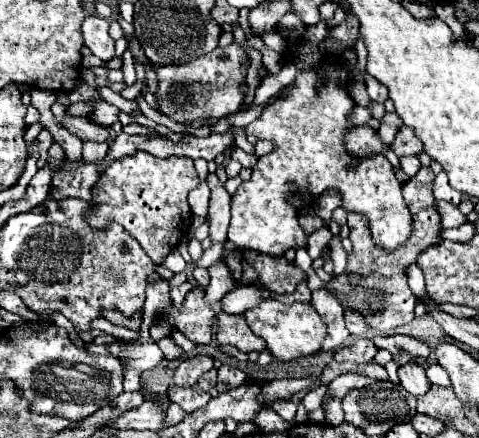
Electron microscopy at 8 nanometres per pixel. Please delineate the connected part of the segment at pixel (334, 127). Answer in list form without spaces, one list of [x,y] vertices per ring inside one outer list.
[[[322,58],[314,66],[302,68],[286,94],[280,94],[274,104],[264,106],[262,114],[246,126],[246,134],[254,134],[258,140],[270,140],[276,144],[276,148],[270,154],[258,158],[250,182],[244,182],[232,196],[232,220],[227,236],[238,248],[253,249],[270,256],[283,256],[291,248],[306,246],[306,232],[298,224],[298,208],[292,204],[292,198],[298,198],[304,204],[312,204],[326,190],[338,190],[342,196],[342,208],[346,212],[362,214],[368,220],[372,242],[380,250],[390,254],[410,238],[412,214],[404,204],[404,198],[400,194],[402,184],[398,182],[392,164],[384,154],[356,158],[350,156],[344,148],[344,136],[354,128],[354,124],[350,122],[350,112],[356,108],[356,102],[348,92],[346,78],[350,78],[350,74],[338,60]]]

